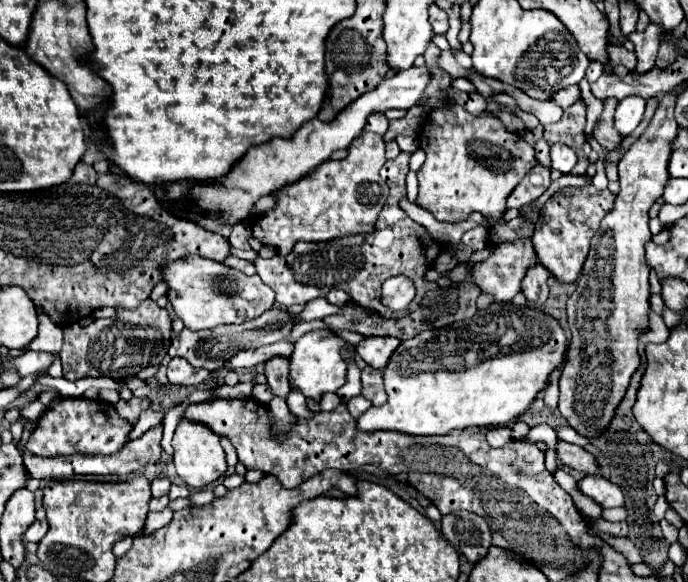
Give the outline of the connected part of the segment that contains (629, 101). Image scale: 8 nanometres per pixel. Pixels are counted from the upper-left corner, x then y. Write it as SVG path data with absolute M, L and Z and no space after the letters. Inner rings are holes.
M628 96L620 100L616 114L614 114L614 128L620 132L620 136L628 136L642 120L646 100L640 96Z

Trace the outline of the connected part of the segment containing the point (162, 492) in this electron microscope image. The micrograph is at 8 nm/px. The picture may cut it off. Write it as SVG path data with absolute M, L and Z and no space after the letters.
M156 478L156 480L152 480L152 496L154 498L166 496L170 492L170 486L172 486L172 482L168 478Z

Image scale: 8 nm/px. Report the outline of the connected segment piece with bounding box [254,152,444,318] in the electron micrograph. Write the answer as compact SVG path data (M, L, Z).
M400 152L398 158L388 160L382 168L382 178L390 186L388 202L384 204L376 228L370 234L356 234L356 236L340 236L328 242L298 242L294 250L286 256L276 254L270 260L256 258L258 276L276 292L276 300L282 308L300 306L312 298L326 296L330 290L344 290L364 308L374 308L384 318L400 318L400 312L392 312L380 304L380 286L386 278L404 274L416 286L416 298L408 306L407 312L416 310L420 300L432 288L440 288L438 282L424 280L426 272L434 268L438 254L442 252L442 244L436 242L430 232L414 222L402 208L400 200L406 196L406 174L408 174L408 160L410 152Z

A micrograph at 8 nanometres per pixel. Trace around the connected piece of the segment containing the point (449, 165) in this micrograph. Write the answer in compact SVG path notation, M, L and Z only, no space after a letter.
M446 102L444 106L428 114L418 140L420 148L426 152L426 162L418 170L418 206L430 210L442 222L462 222L474 210L482 212L484 216L492 216L494 220L500 220L502 212L506 210L508 194L526 176L526 172L538 164L534 158L534 148L528 146L520 134L508 132L498 116L490 112L472 116L460 104L454 102Z

